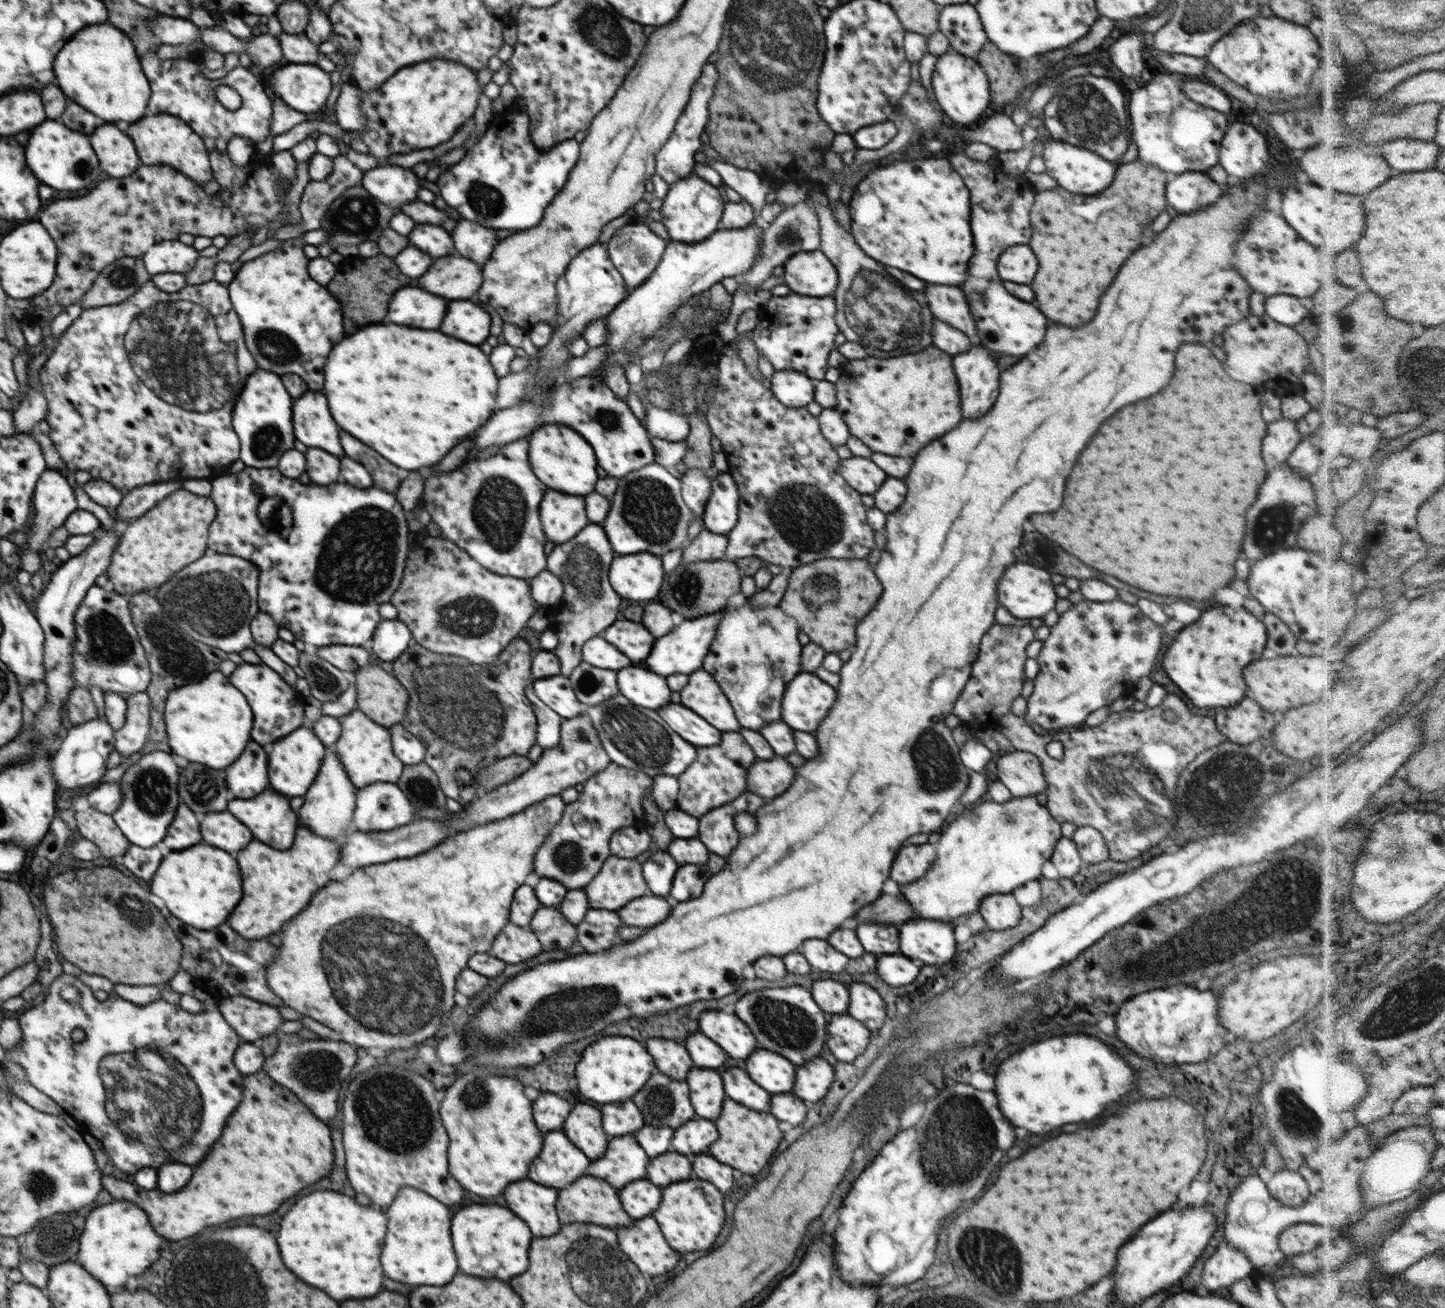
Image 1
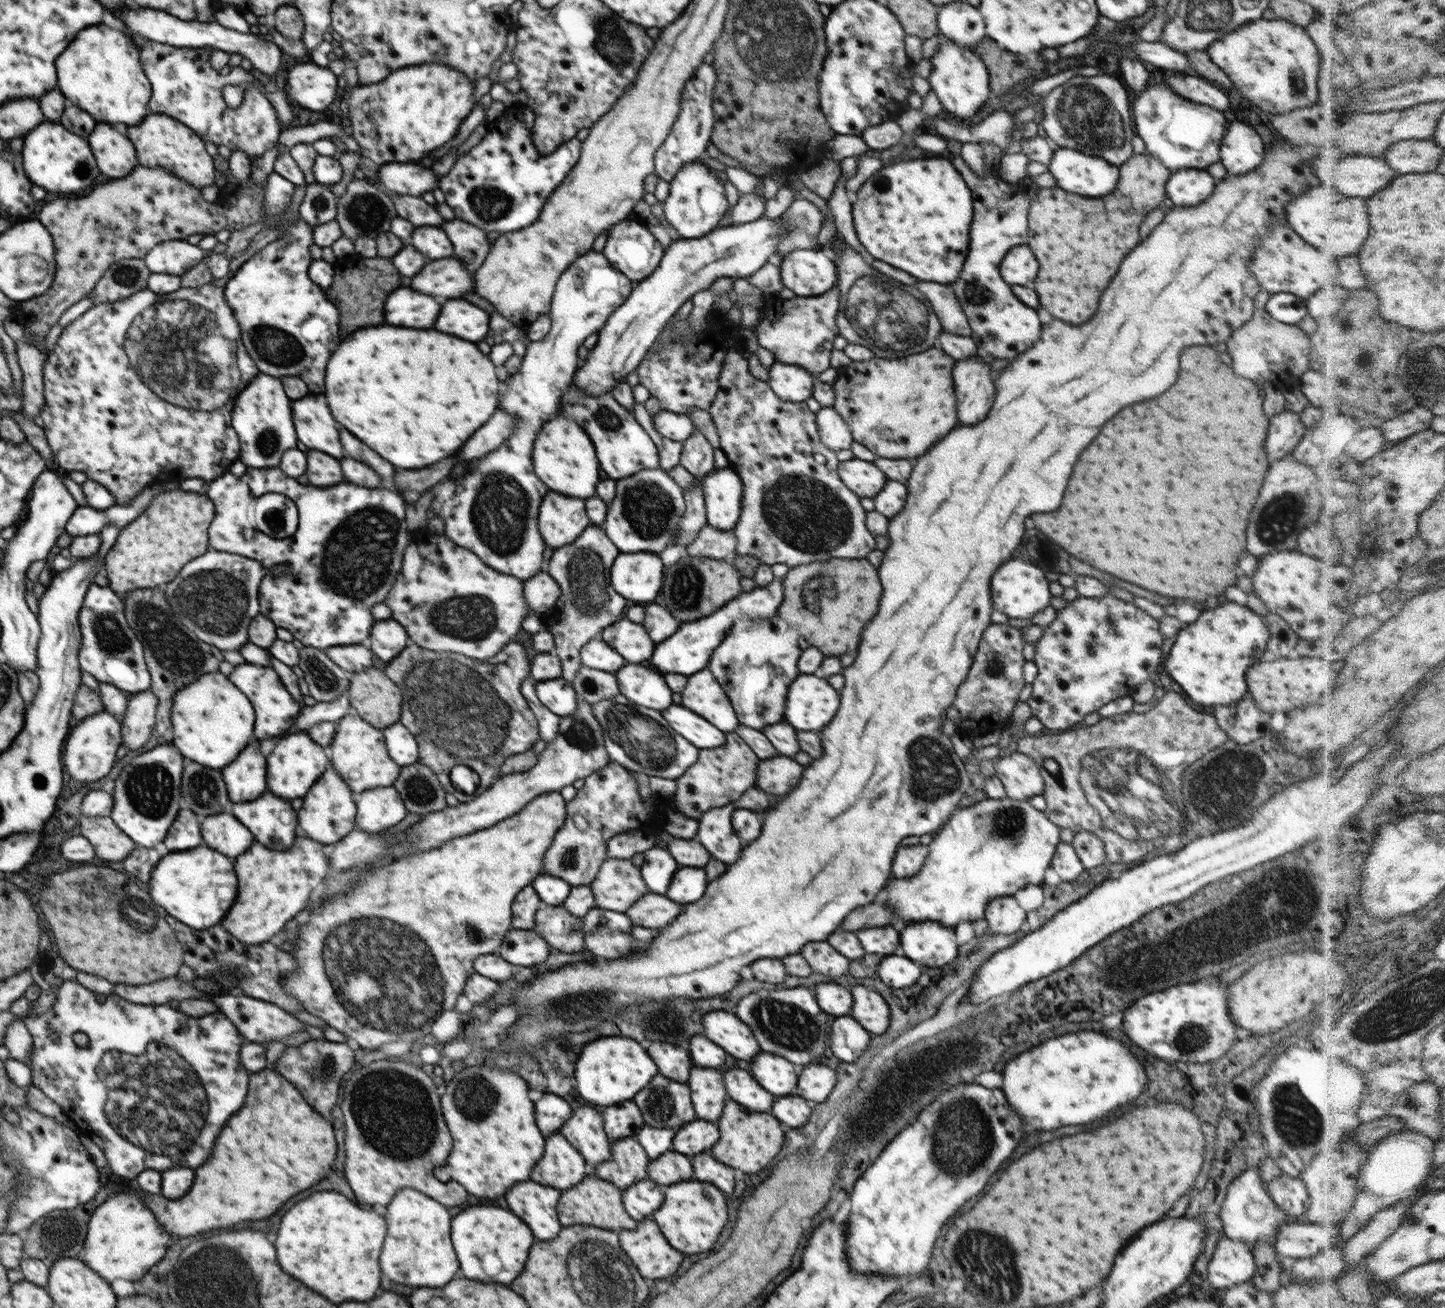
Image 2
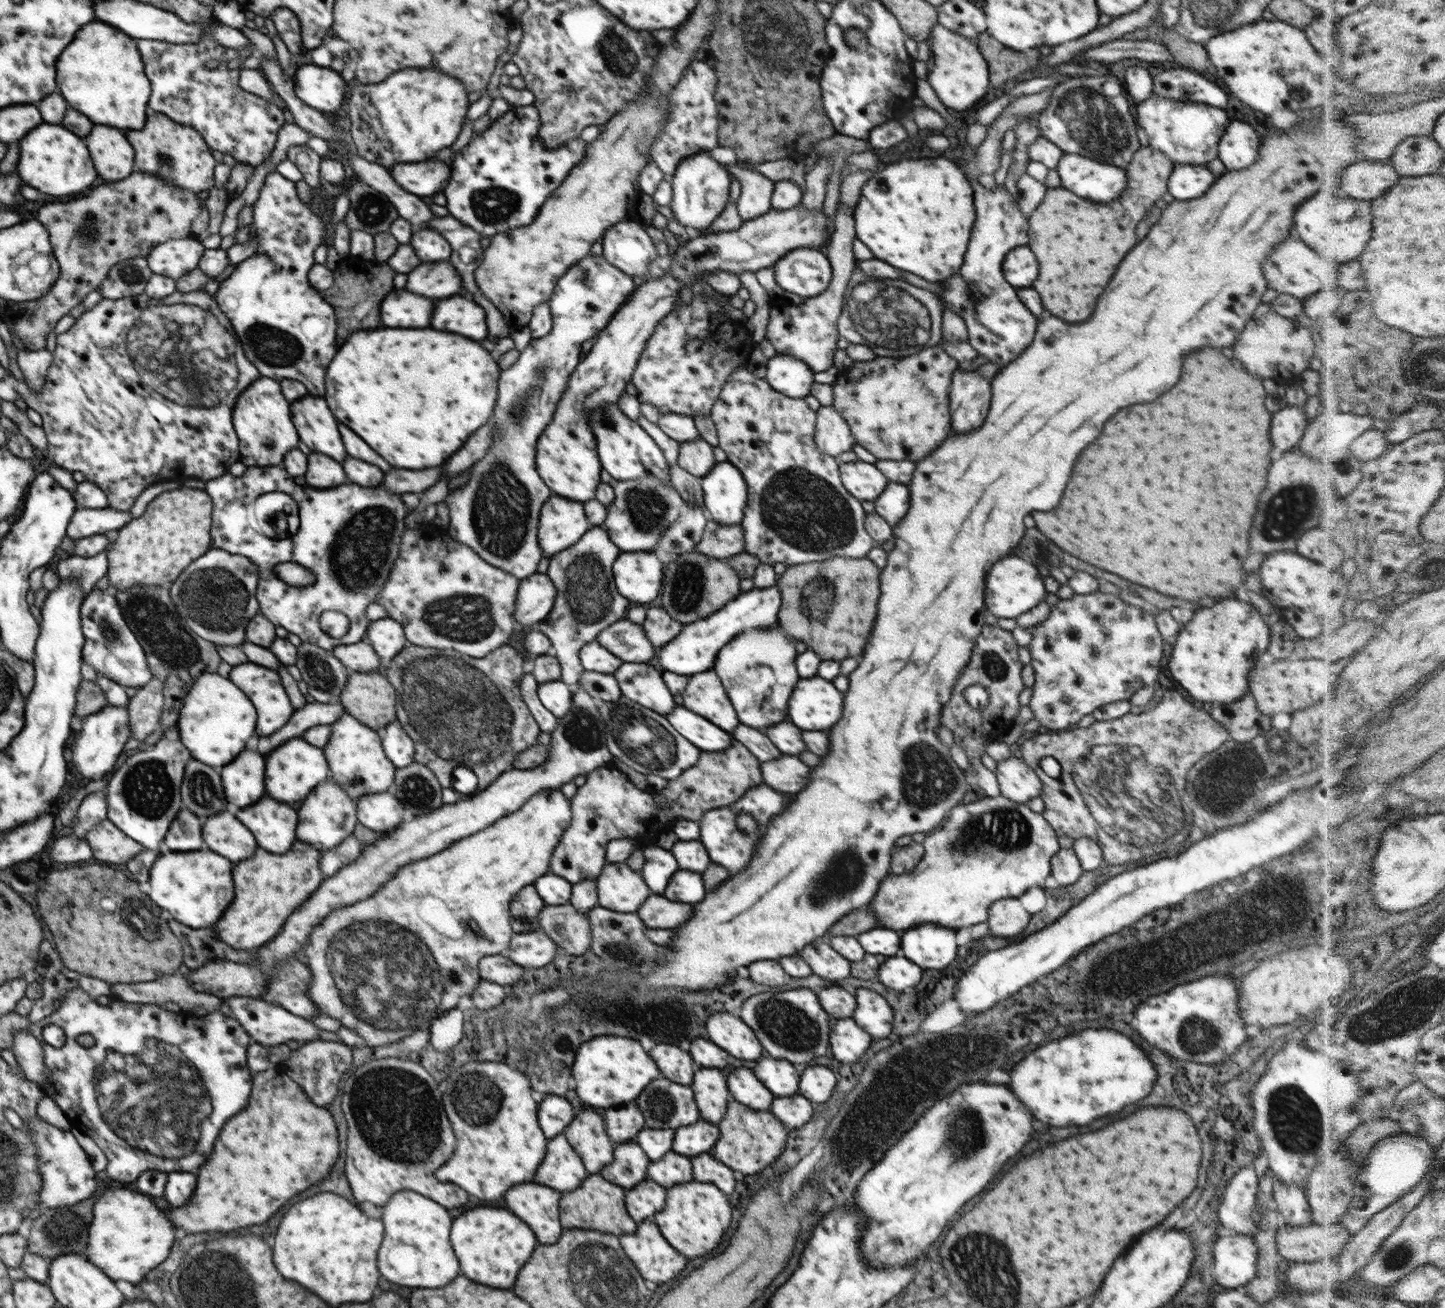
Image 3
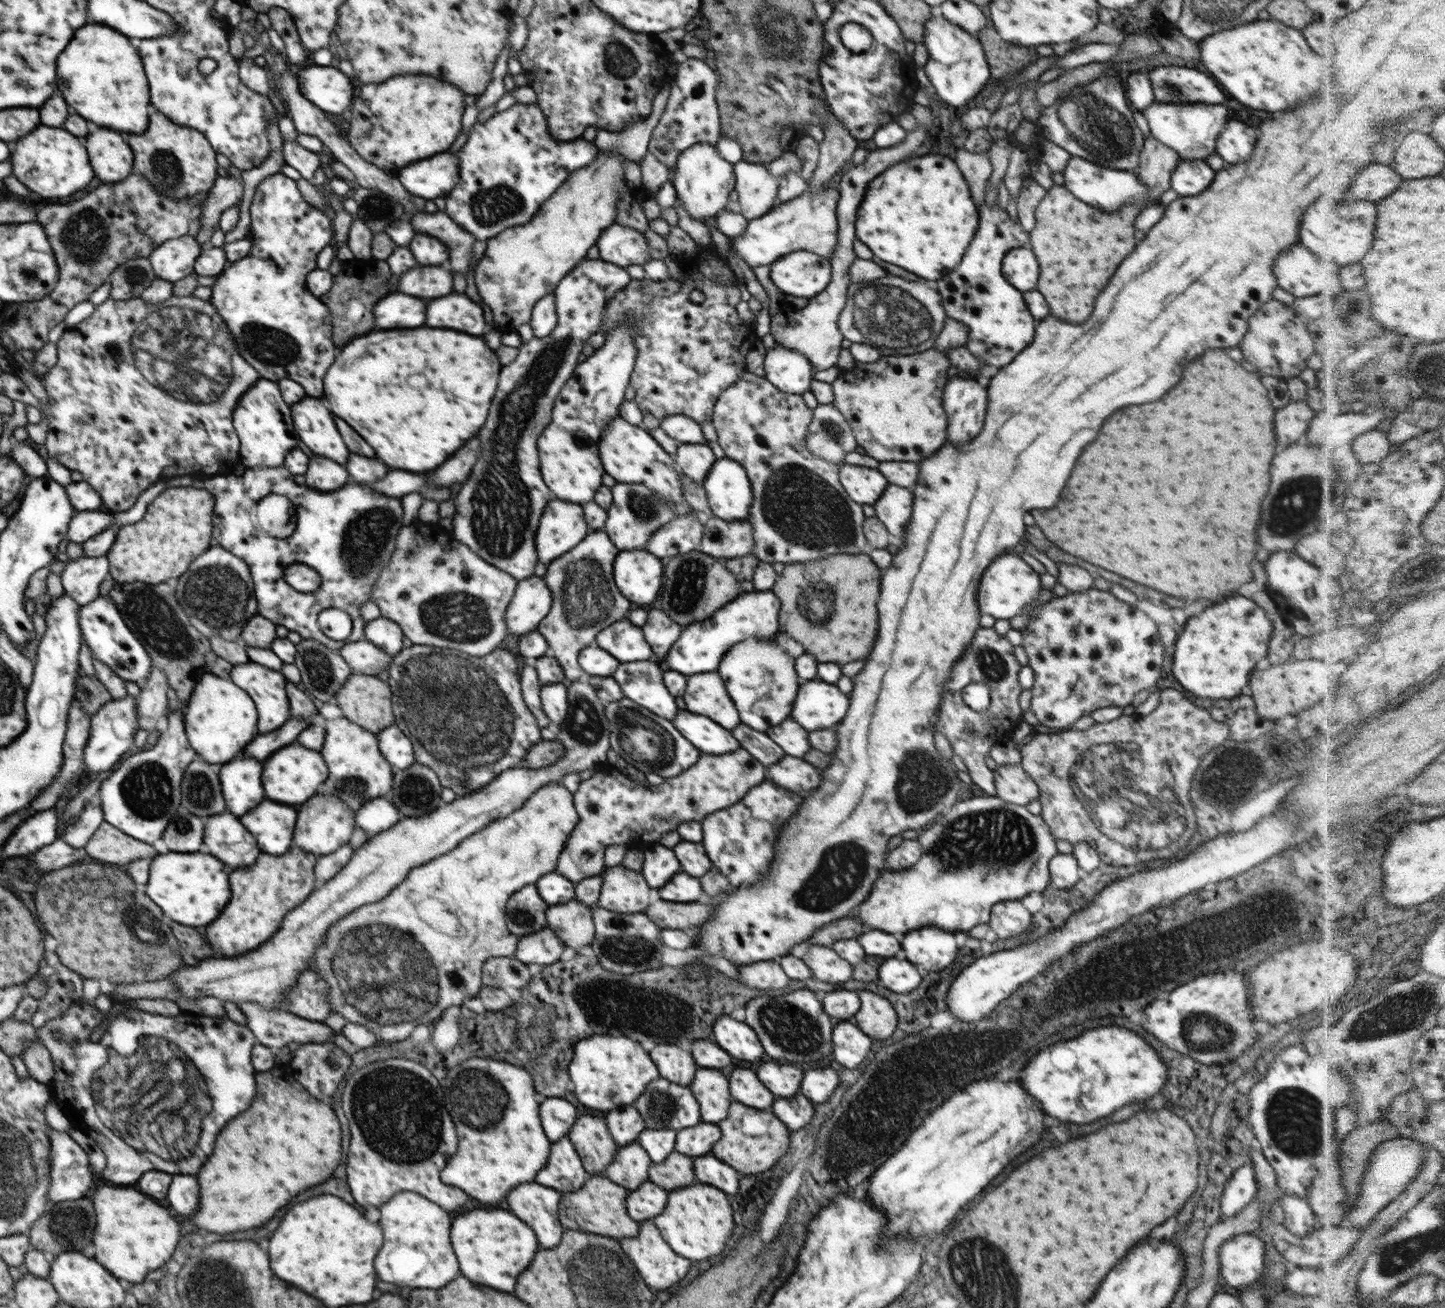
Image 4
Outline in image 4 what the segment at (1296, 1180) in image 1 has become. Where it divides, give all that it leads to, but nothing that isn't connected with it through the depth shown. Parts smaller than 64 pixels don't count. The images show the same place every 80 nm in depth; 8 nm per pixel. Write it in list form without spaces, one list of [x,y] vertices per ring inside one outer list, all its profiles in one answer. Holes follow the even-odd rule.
[[[1293,1194],[1282,1196],[1285,1219],[1283,1225],[1297,1236],[1306,1236],[1312,1232],[1316,1225],[1316,1215],[1310,1208],[1306,1198]]]

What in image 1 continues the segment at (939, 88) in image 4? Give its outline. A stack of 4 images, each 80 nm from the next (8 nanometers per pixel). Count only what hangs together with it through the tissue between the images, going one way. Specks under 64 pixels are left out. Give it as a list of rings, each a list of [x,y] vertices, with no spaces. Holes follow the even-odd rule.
[[[950,49],[937,58],[932,75],[932,92],[936,96],[942,112],[962,128],[977,126],[984,110],[992,107],[989,78],[979,62],[974,58],[962,56]]]

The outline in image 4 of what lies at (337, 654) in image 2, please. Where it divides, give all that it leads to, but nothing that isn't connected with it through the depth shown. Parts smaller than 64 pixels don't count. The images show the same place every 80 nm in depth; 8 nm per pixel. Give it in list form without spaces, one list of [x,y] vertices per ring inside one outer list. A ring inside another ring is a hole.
[[[365,638],[346,642],[340,650],[353,674],[376,676],[390,667],[392,656]]]

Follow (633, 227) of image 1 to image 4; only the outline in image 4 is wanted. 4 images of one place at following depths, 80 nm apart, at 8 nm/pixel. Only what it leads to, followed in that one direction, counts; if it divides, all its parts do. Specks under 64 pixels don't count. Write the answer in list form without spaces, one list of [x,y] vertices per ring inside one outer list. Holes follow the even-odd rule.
[[[616,222],[602,231],[596,245],[600,259],[624,268],[630,264],[643,267],[645,260],[649,260],[649,248],[644,233]]]

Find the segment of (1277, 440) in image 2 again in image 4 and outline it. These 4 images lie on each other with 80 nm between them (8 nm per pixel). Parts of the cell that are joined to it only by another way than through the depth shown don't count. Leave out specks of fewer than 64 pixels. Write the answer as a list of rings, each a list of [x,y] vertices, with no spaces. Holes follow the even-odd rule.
[[[1298,400],[1286,404],[1282,410],[1276,412],[1276,436],[1278,442],[1288,446],[1300,438],[1303,441],[1304,436],[1309,428],[1309,424],[1315,417],[1315,412],[1308,406],[1307,400]]]

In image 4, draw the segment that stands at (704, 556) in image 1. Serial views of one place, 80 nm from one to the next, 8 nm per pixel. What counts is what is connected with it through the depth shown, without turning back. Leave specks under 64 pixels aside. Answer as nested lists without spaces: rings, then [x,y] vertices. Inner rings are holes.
[[[716,516],[706,522],[701,540],[702,552],[721,561],[750,554],[754,543],[754,530],[748,519],[726,522]]]

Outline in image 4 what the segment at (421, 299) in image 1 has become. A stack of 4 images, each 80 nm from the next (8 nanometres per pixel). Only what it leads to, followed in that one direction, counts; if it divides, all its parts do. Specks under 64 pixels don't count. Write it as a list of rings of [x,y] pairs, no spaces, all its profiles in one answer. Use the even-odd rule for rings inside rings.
[[[392,294],[374,306],[374,318],[378,328],[424,326],[426,320],[424,312],[426,312],[426,300],[408,294]]]

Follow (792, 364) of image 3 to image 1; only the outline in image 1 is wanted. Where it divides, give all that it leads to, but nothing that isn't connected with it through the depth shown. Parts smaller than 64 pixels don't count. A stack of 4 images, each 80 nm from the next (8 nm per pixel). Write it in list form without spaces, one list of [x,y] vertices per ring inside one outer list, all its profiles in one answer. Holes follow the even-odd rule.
[[[775,370],[771,392],[782,405],[804,408],[814,401],[814,380],[797,370]]]

